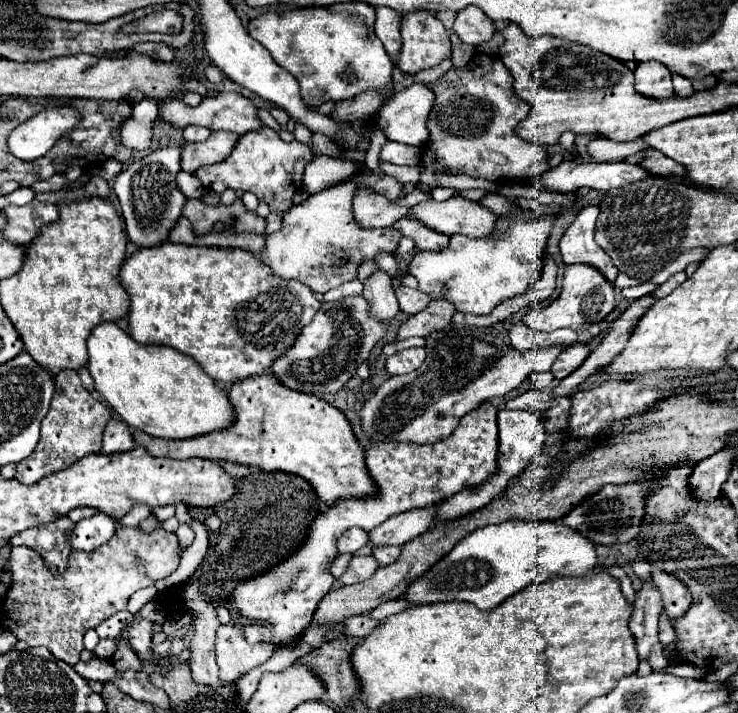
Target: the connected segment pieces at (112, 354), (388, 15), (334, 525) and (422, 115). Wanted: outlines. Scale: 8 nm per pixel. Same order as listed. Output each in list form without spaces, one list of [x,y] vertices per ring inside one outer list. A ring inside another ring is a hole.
[[[101,323],[91,331],[87,351],[95,389],[129,427],[161,439],[191,439],[231,427],[235,421],[227,391],[195,359],[171,347],[141,345],[115,323]]]
[[[375,7],[375,15],[377,15],[375,35],[385,45],[385,51],[391,57],[395,57],[401,49],[401,35],[399,35],[401,15],[399,15],[399,11],[391,11],[389,7]]]
[[[483,403],[479,409],[467,413],[453,435],[439,443],[373,445],[365,455],[365,467],[377,487],[377,493],[361,499],[335,501],[313,519],[307,531],[307,543],[299,545],[299,551],[277,563],[273,569],[253,579],[239,581],[229,595],[231,607],[237,609],[241,617],[249,621],[263,621],[247,623],[243,627],[247,643],[273,643],[279,647],[297,645],[303,637],[303,631],[313,619],[317,603],[329,593],[335,581],[335,577],[331,575],[331,565],[339,555],[337,539],[343,531],[351,527],[371,531],[395,513],[427,507],[437,501],[449,499],[461,489],[481,485],[497,471],[497,449],[497,409],[491,403]]]
[[[413,83],[397,91],[379,111],[377,127],[389,141],[421,147],[427,141],[427,115],[433,95],[427,85]]]

